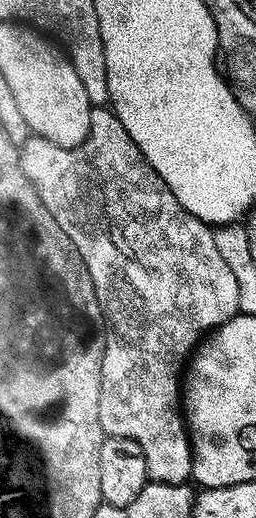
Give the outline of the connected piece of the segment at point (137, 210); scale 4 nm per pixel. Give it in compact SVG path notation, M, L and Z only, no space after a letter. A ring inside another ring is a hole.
M92 106L91 128L81 145L62 147L32 134L21 147L19 160L53 221L65 229L81 253L93 281L105 324L99 390L99 420L104 436L137 441L147 458L148 476L154 482L187 483L191 479L191 444L181 410L181 376L200 340L240 314L237 277L233 277L217 250L214 230L180 207L169 185L161 181L153 165L137 149L110 106ZM159 286L167 287L167 300Z

